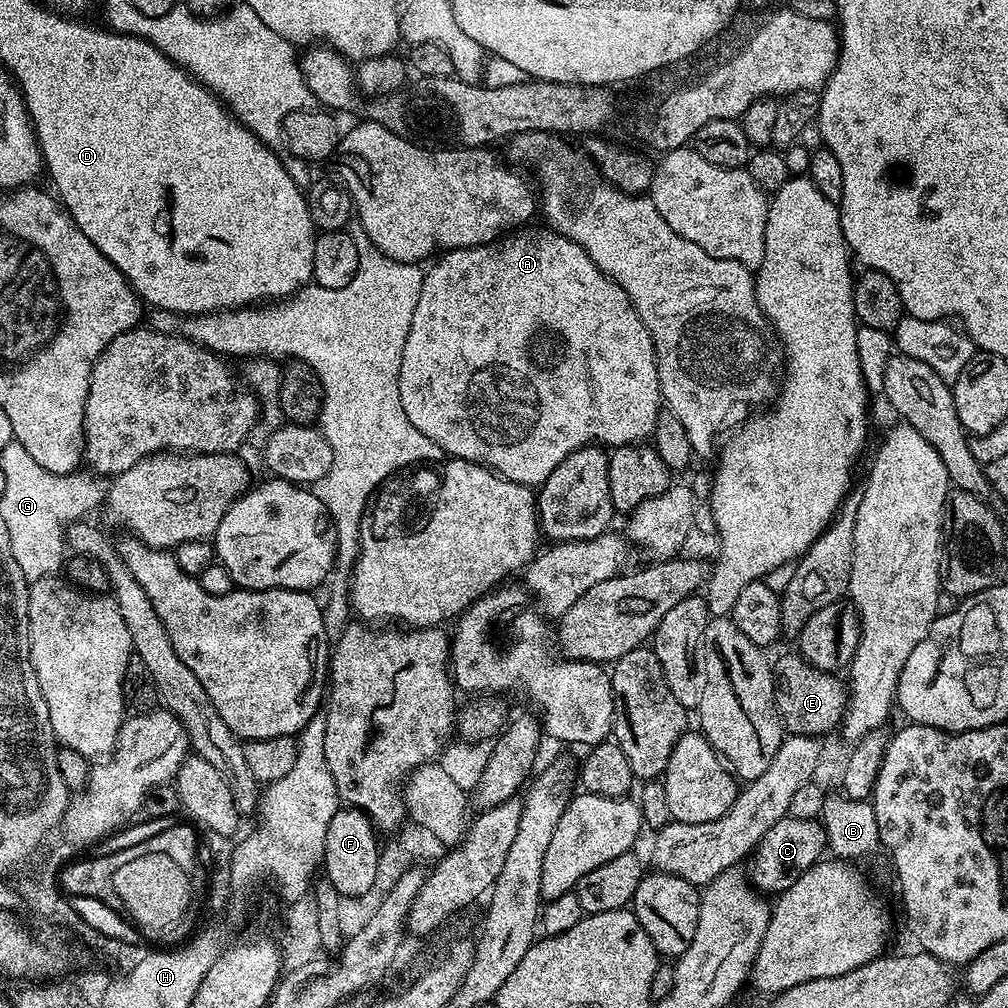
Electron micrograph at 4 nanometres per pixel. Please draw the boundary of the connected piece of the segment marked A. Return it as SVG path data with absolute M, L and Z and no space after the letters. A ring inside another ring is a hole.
M525 226L517 231L509 232L508 235L501 236L499 240L493 240L491 244L475 244L473 248L454 248L445 251L441 255L444 257L432 269L429 267L425 271L422 294L418 294L418 306L414 309L414 322L410 322L410 334L406 334L406 346L402 346L402 366L398 370L398 394L402 398L402 410L406 410L406 418L410 418L410 422L414 426L418 426L418 430L422 430L422 434L426 434L426 438L430 438L430 442L438 445L449 457L457 460L469 460L472 464L483 464L484 467L491 468L496 475L505 476L507 480L513 480L519 484L539 486L546 482L546 478L550 478L550 474L554 474L557 466L574 450L587 448L589 445L607 446L609 449L614 449L621 448L623 444L638 444L647 441L655 433L657 423L662 415L662 397L658 382L658 366L656 365L656 344L650 338L642 318L638 318L638 314L632 303L629 302L627 294L622 290L622 286L615 284L602 270L598 270L598 266L590 258L590 254L586 250L582 250L580 244L576 244L562 234L553 232L547 226L532 227Z

